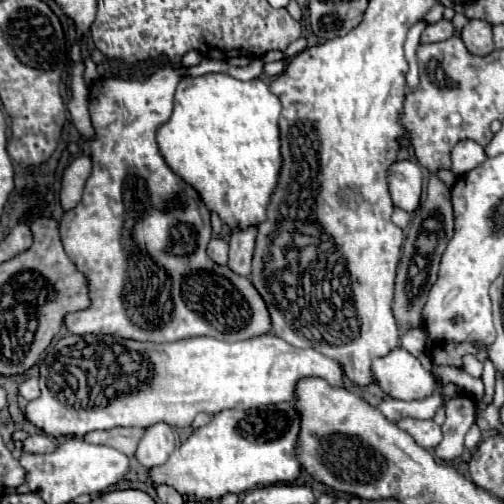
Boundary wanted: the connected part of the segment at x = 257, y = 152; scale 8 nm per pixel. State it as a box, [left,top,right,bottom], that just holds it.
[157,73,281,229]

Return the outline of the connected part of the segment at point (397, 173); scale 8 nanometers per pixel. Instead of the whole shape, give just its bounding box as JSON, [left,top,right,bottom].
[389,161,423,211]

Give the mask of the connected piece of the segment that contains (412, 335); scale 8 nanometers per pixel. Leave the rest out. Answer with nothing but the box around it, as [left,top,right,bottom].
[401,327,425,357]

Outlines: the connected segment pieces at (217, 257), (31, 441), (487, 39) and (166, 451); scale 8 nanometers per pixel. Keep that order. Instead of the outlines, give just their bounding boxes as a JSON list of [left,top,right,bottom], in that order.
[[207,237,229,265],[23,433,57,453],[461,19,495,55],[135,423,175,469]]

